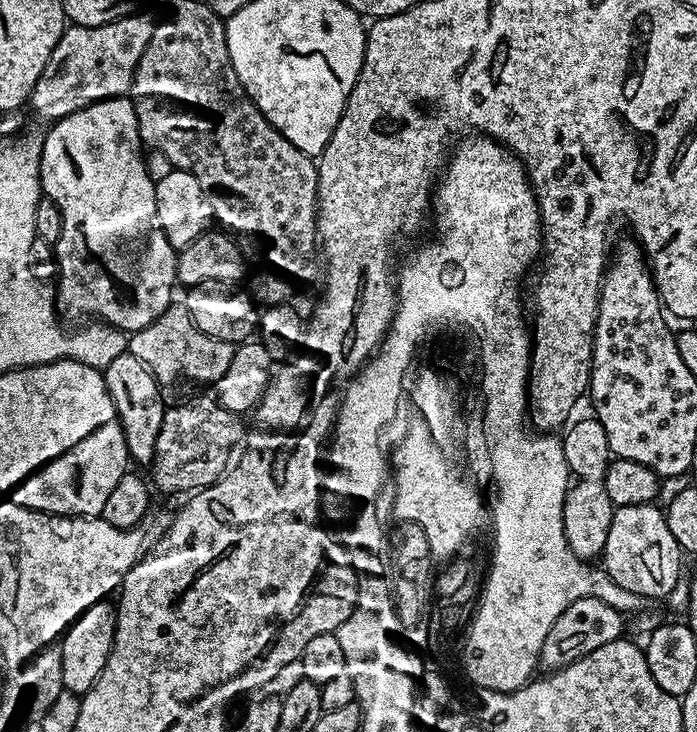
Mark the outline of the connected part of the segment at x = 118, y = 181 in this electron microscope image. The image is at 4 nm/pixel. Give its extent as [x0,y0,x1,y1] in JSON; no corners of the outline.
[40,96,178,334]

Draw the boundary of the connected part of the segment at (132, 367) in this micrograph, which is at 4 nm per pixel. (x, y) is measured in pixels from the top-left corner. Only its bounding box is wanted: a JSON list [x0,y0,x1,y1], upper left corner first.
[103,351,166,466]

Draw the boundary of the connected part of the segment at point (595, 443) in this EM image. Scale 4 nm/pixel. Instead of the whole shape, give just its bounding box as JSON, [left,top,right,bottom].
[562,418,614,561]

